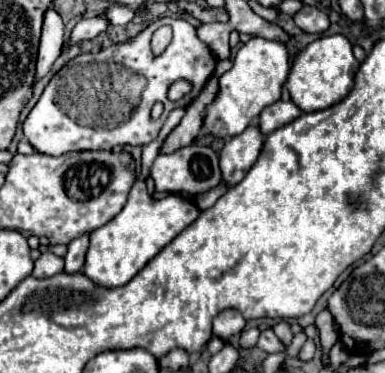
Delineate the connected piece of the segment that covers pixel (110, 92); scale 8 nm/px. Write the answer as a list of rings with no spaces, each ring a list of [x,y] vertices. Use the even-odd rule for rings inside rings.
[[[169,16],[159,18],[159,20],[151,22],[145,30],[141,30],[137,36],[133,36],[125,42],[113,44],[107,50],[101,50],[97,54],[79,54],[77,58],[69,60],[51,78],[51,82],[43,90],[39,102],[29,112],[27,120],[23,122],[23,134],[37,152],[49,154],[49,156],[61,156],[65,152],[81,152],[81,150],[111,150],[117,144],[119,146],[145,146],[157,138],[159,130],[163,128],[163,124],[173,108],[187,108],[199,96],[199,92],[207,84],[209,76],[213,74],[215,64],[217,64],[215,52],[197,38],[195,28],[187,20],[169,18]],[[163,24],[169,24],[173,28],[173,38],[171,38],[171,44],[165,48],[165,52],[155,56],[151,52],[151,36]],[[181,78],[189,80],[193,84],[193,90],[187,96],[183,96],[183,100],[169,102],[167,90],[175,80],[181,80]],[[155,102],[161,102],[165,106],[165,112],[161,114],[159,120],[149,120],[149,112]]]

